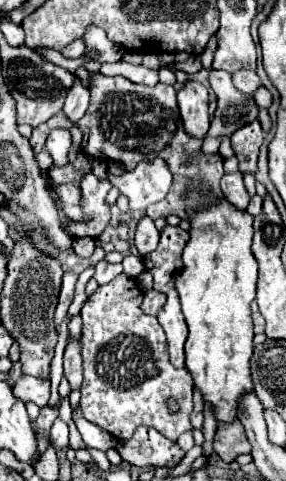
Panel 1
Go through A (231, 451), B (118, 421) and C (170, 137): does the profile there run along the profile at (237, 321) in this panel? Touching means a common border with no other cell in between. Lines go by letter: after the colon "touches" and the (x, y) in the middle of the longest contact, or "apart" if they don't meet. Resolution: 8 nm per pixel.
A: touches (228, 421)
B: touches (191, 376)
C: touches (202, 190)

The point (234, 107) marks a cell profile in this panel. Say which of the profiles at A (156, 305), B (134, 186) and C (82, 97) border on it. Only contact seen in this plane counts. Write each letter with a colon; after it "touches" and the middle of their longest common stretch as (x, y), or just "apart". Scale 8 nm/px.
A: apart
B: apart
C: apart

